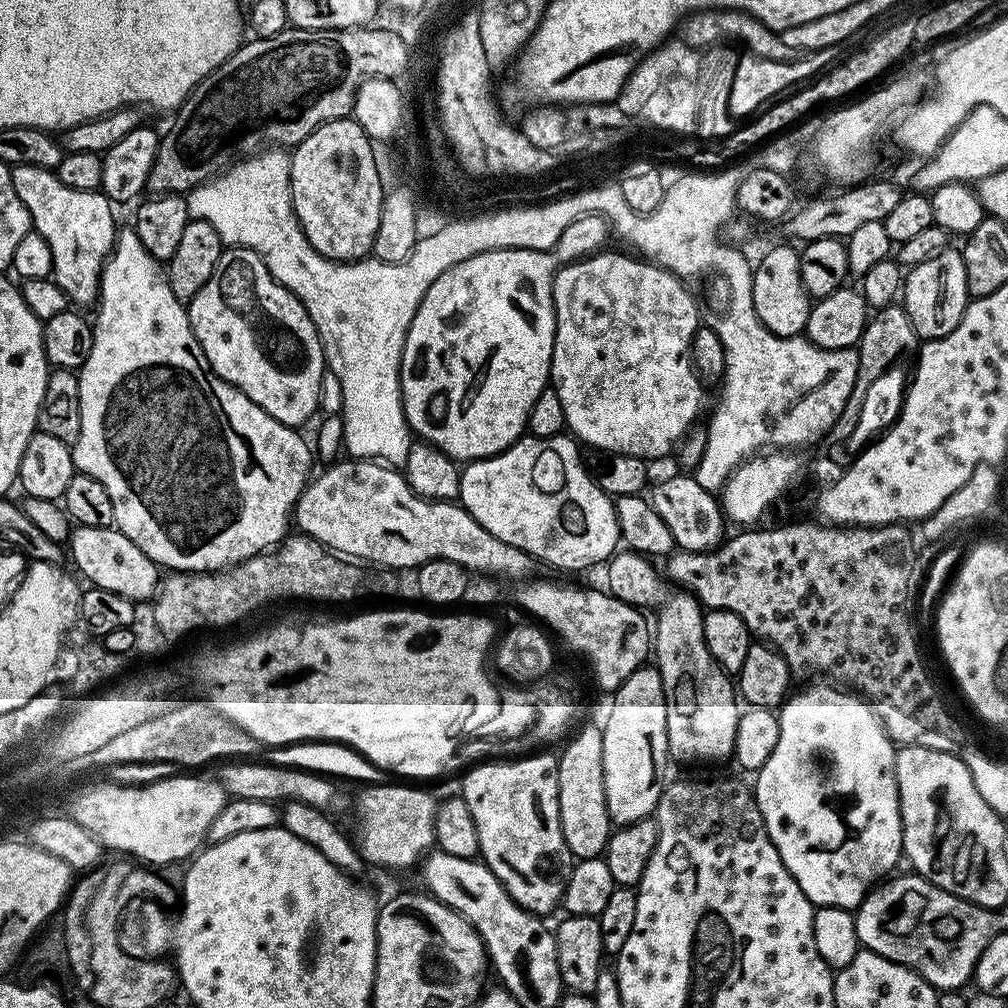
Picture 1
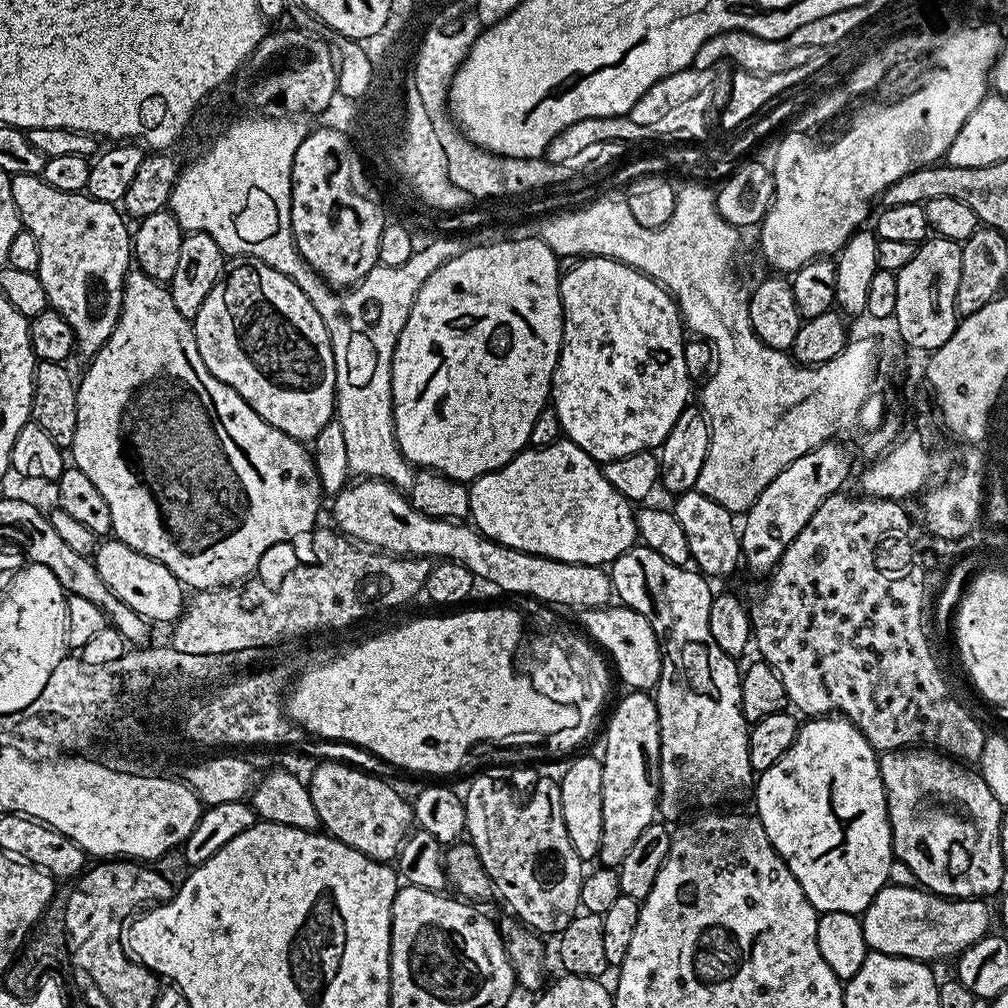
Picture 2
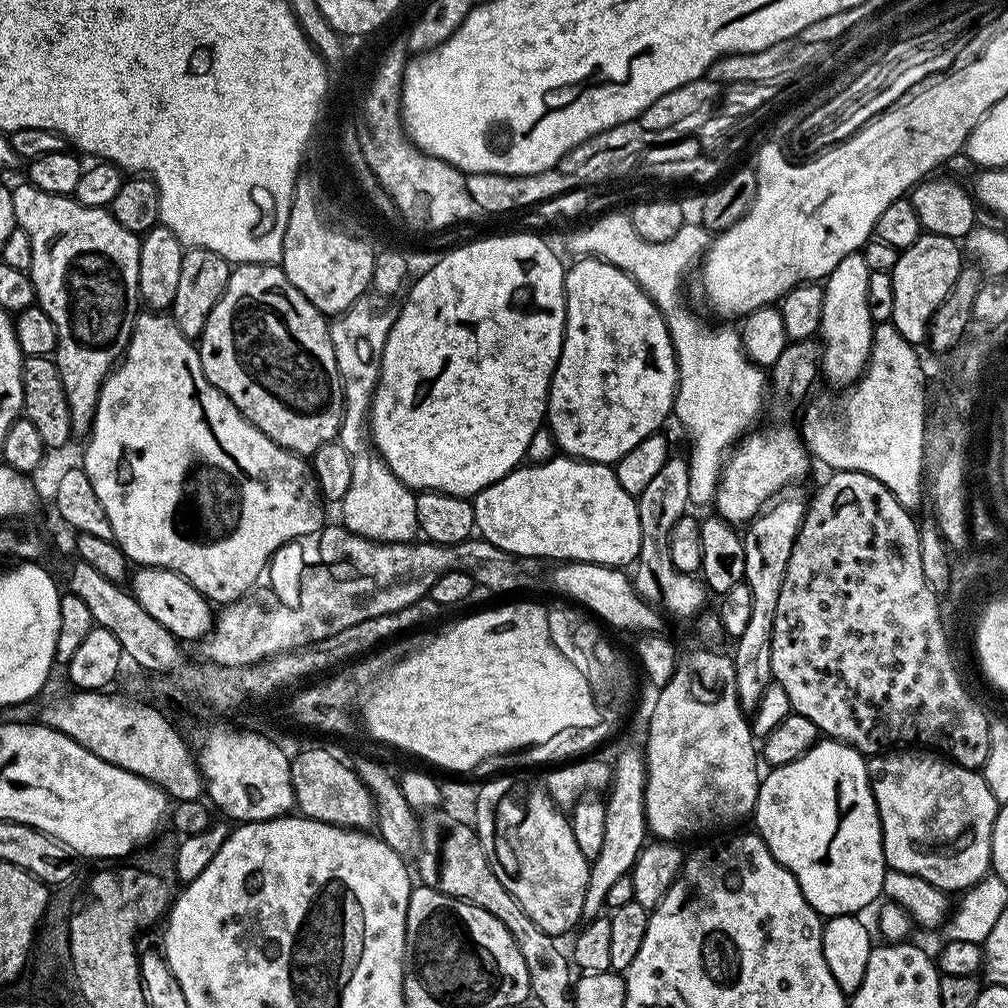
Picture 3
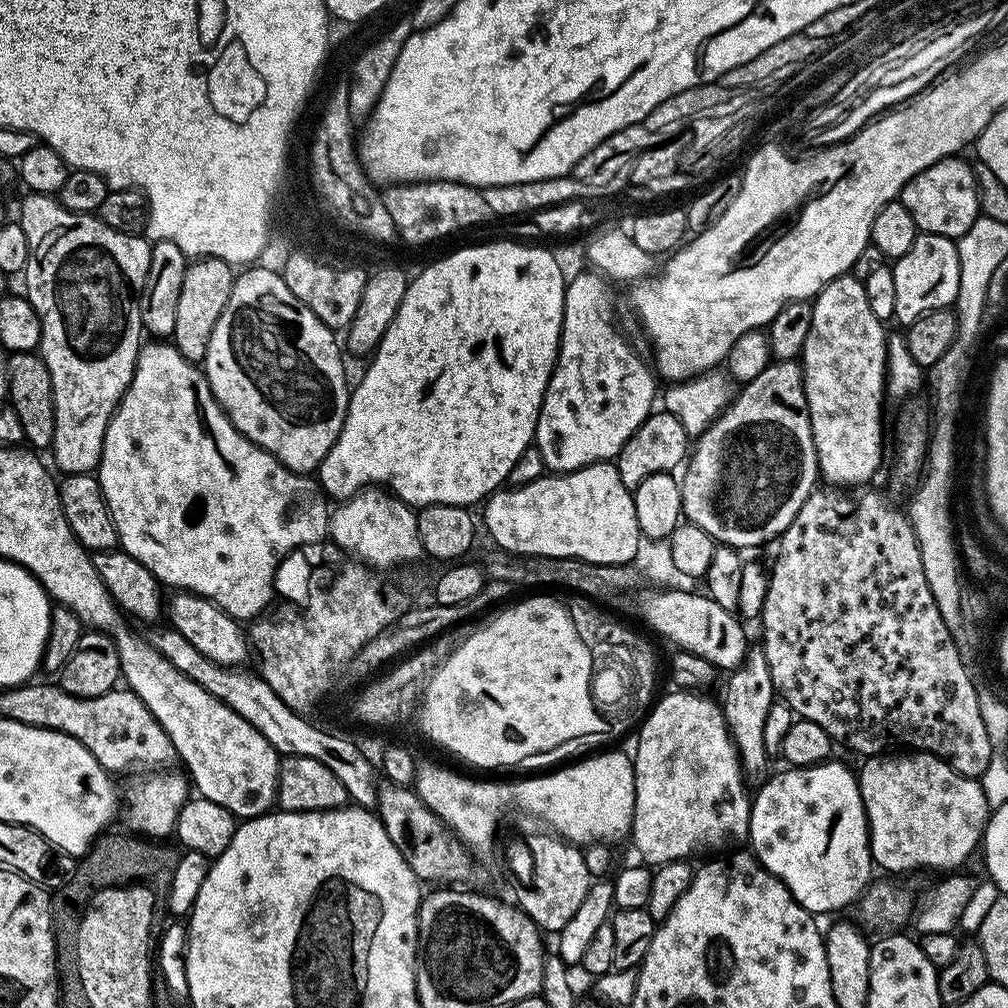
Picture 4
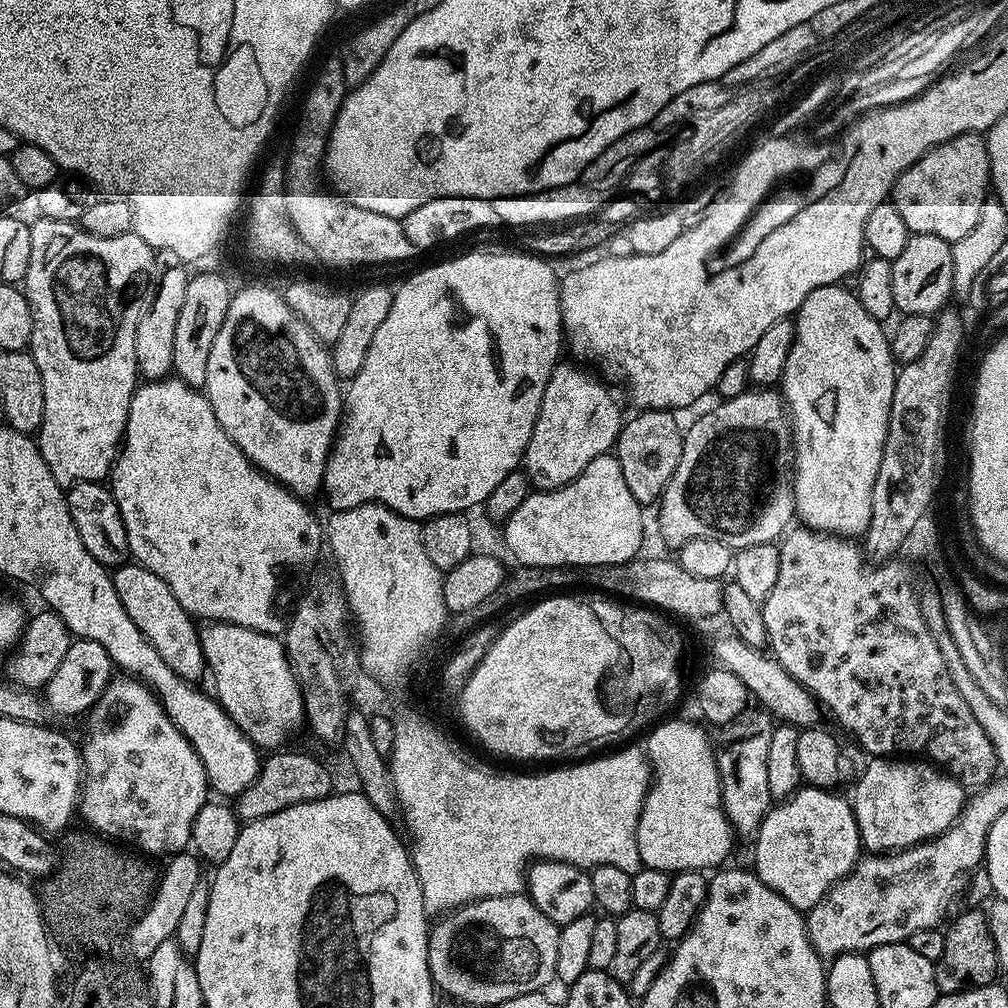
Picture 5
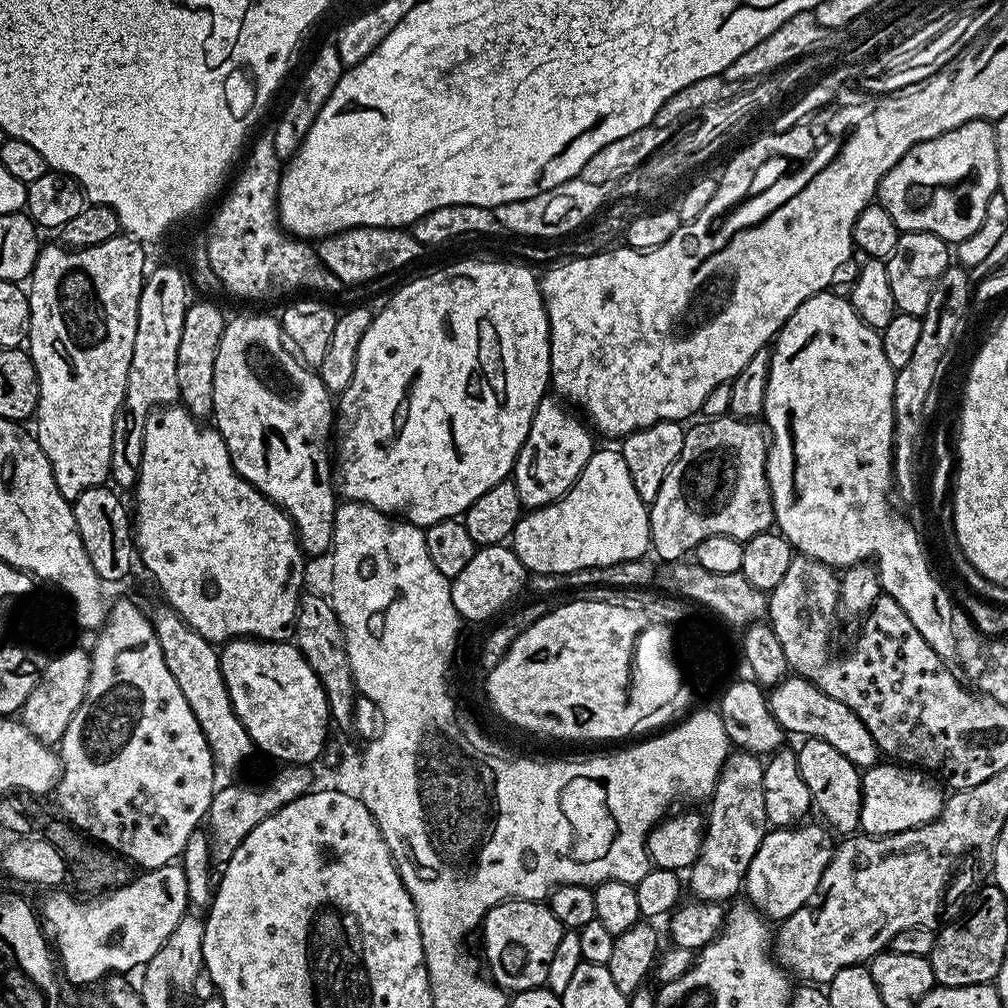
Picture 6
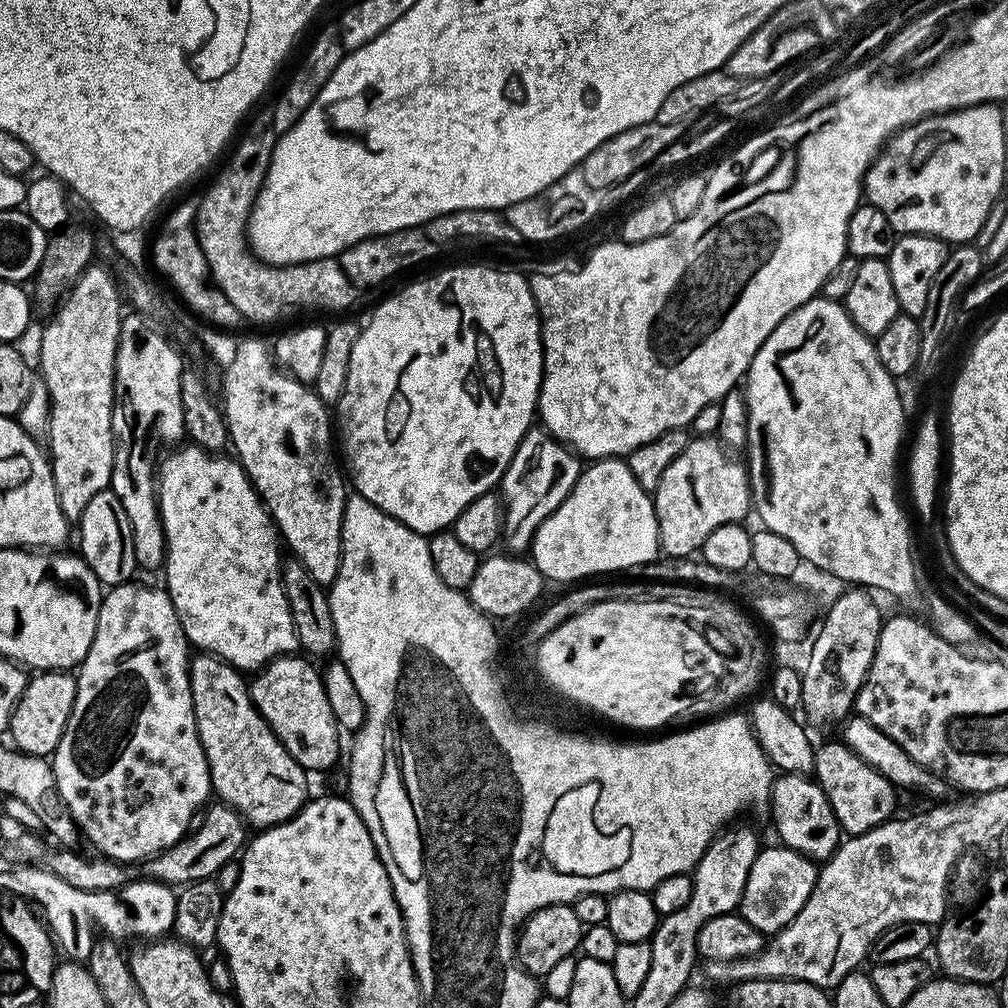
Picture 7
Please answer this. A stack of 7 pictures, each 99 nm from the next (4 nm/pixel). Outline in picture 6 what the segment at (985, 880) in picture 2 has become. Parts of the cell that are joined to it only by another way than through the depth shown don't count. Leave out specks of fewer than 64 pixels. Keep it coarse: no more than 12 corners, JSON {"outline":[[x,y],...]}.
{"outline":[[877,762],[863,773],[860,828],[889,836],[938,818],[927,771]]}

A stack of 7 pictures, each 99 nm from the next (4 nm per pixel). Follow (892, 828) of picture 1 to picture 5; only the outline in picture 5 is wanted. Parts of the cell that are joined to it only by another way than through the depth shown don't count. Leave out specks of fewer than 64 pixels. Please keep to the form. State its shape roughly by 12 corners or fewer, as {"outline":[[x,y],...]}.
{"outline":[[797,787],[754,833],[756,875],[813,908],[862,855],[851,803]]}

